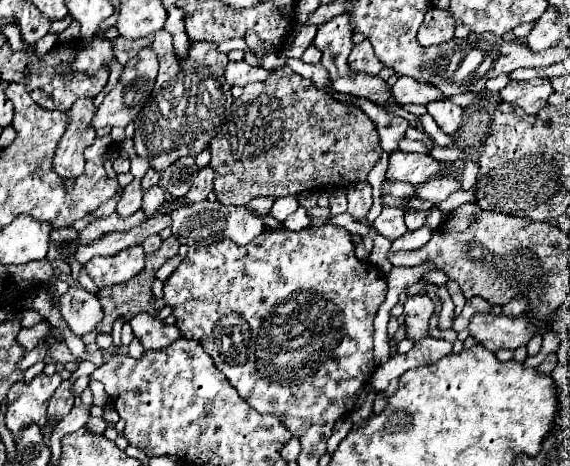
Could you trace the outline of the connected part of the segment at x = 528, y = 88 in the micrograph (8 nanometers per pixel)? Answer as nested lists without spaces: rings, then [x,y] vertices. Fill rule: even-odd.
[[[534,78],[528,82],[508,82],[508,86],[500,92],[500,98],[520,106],[526,114],[538,114],[538,110],[548,104],[550,94],[550,80]]]

